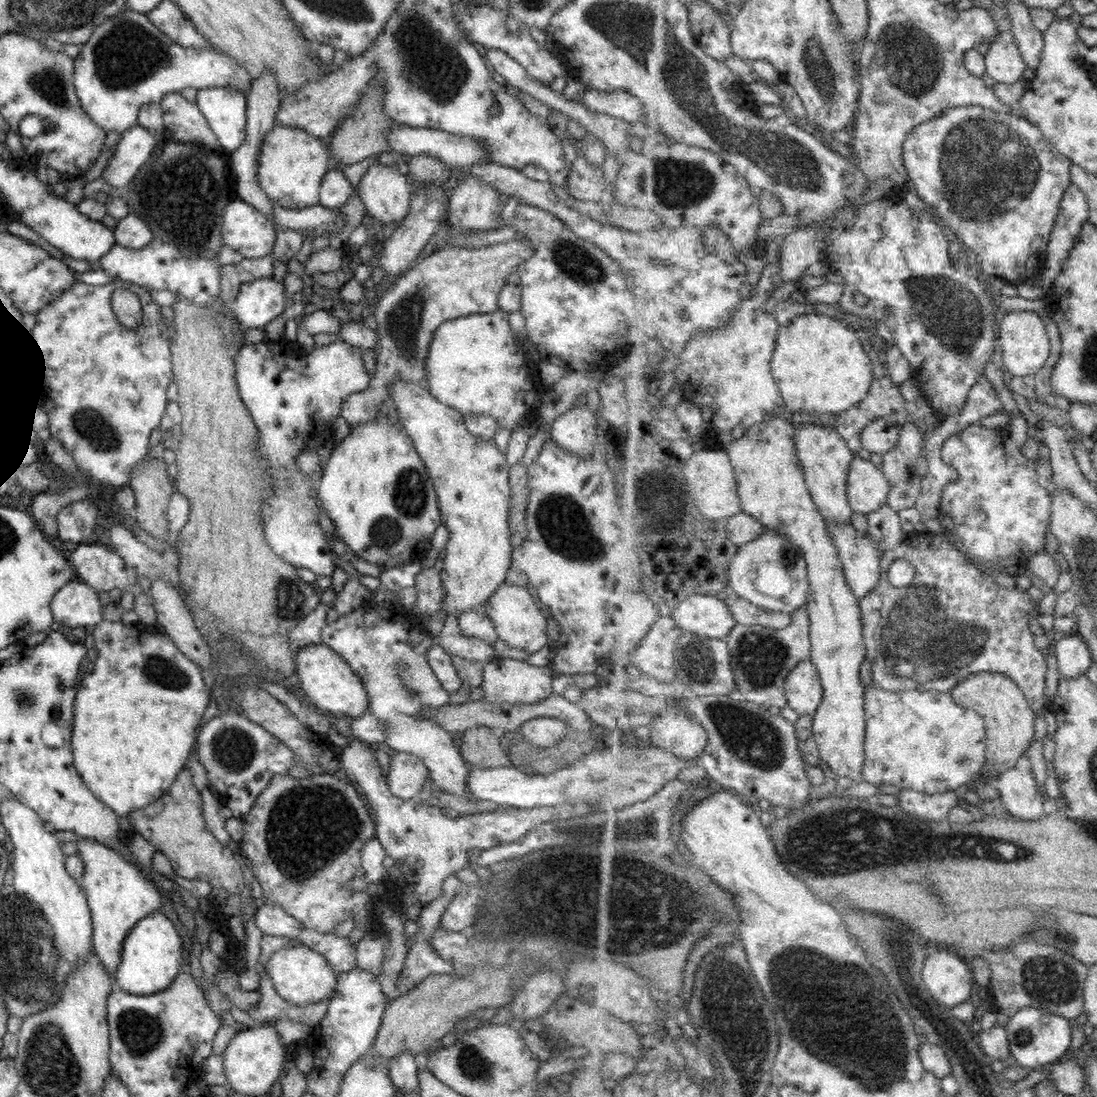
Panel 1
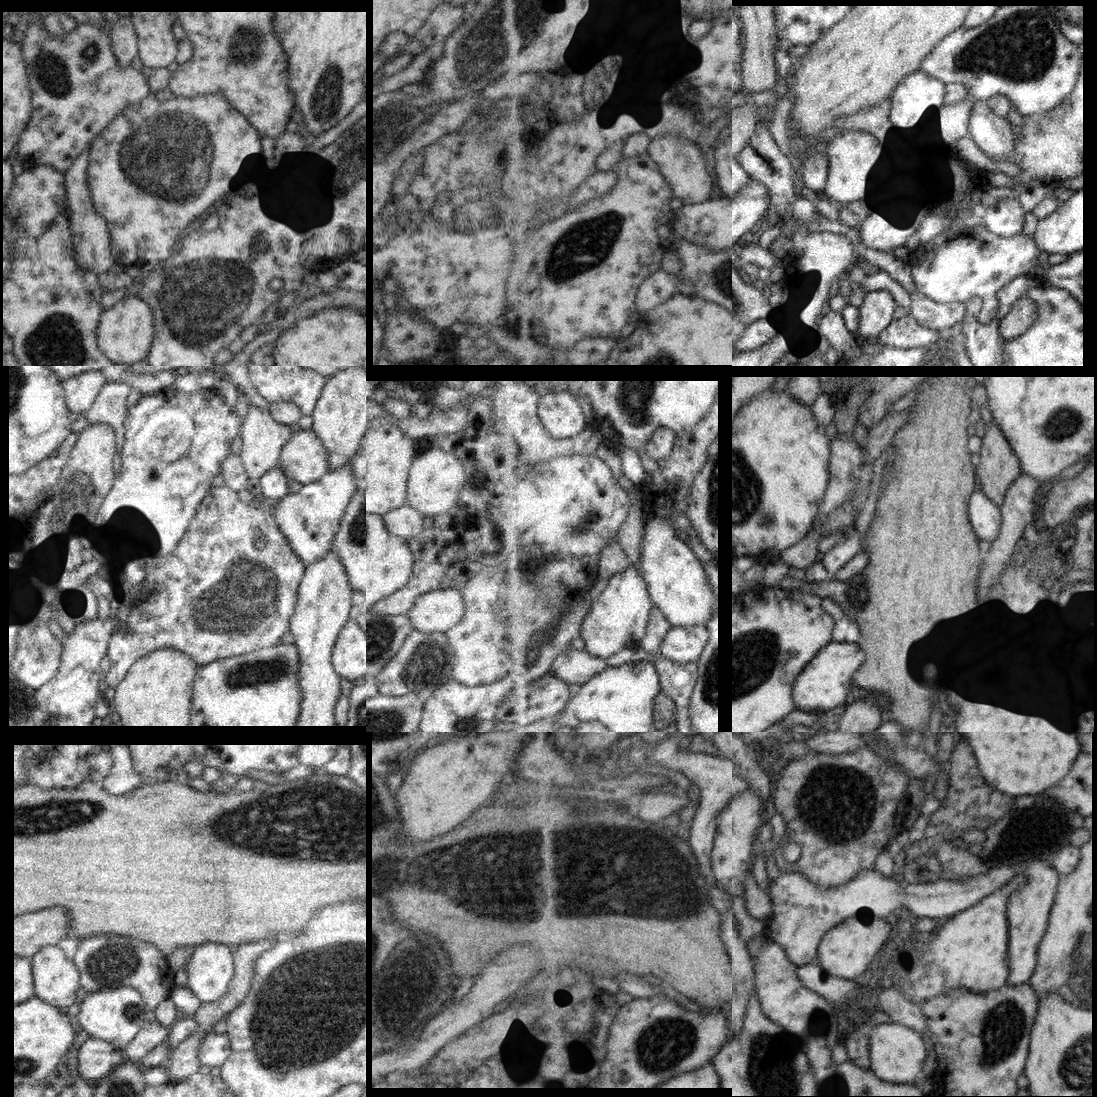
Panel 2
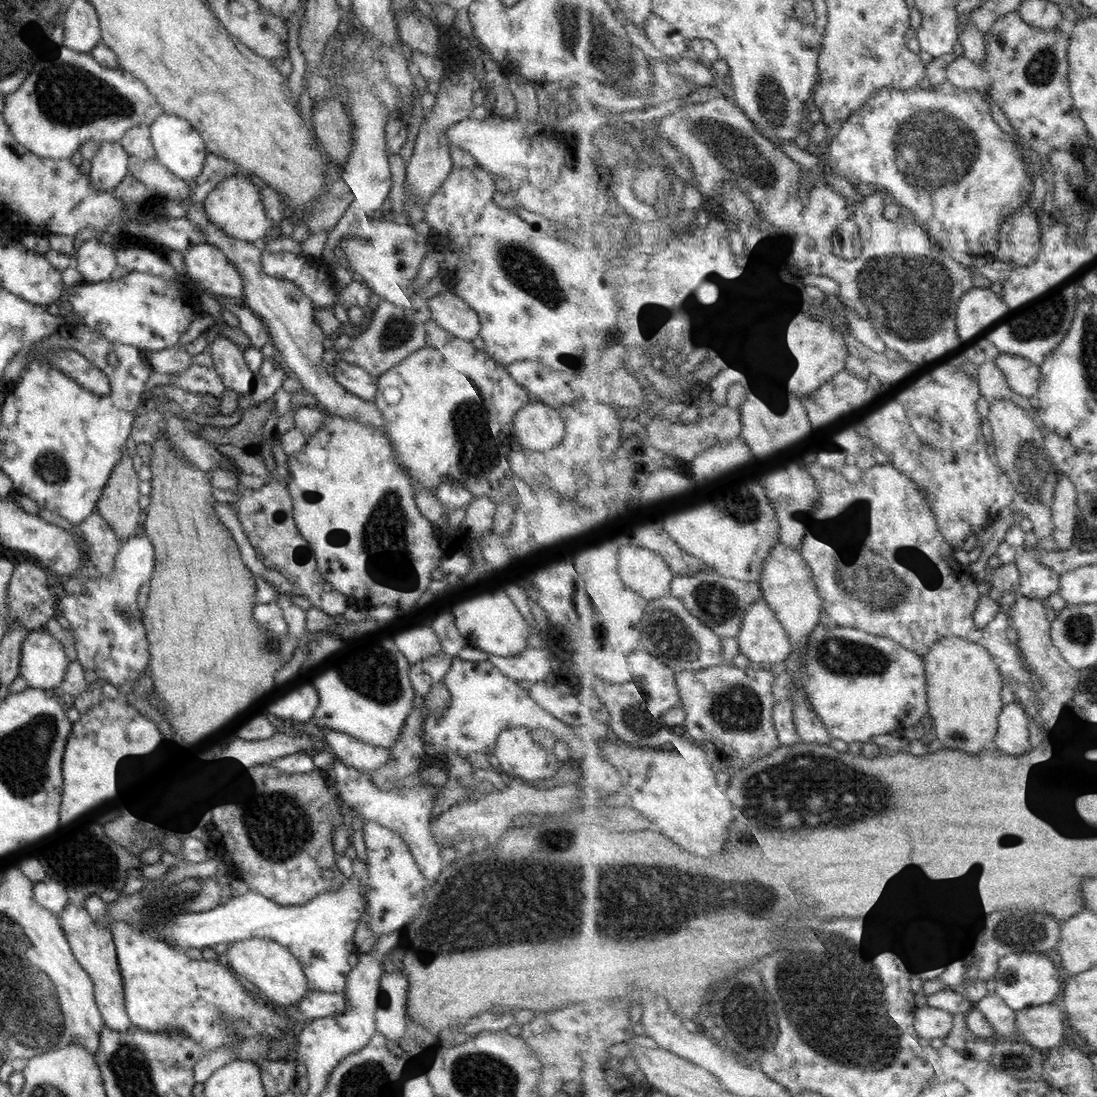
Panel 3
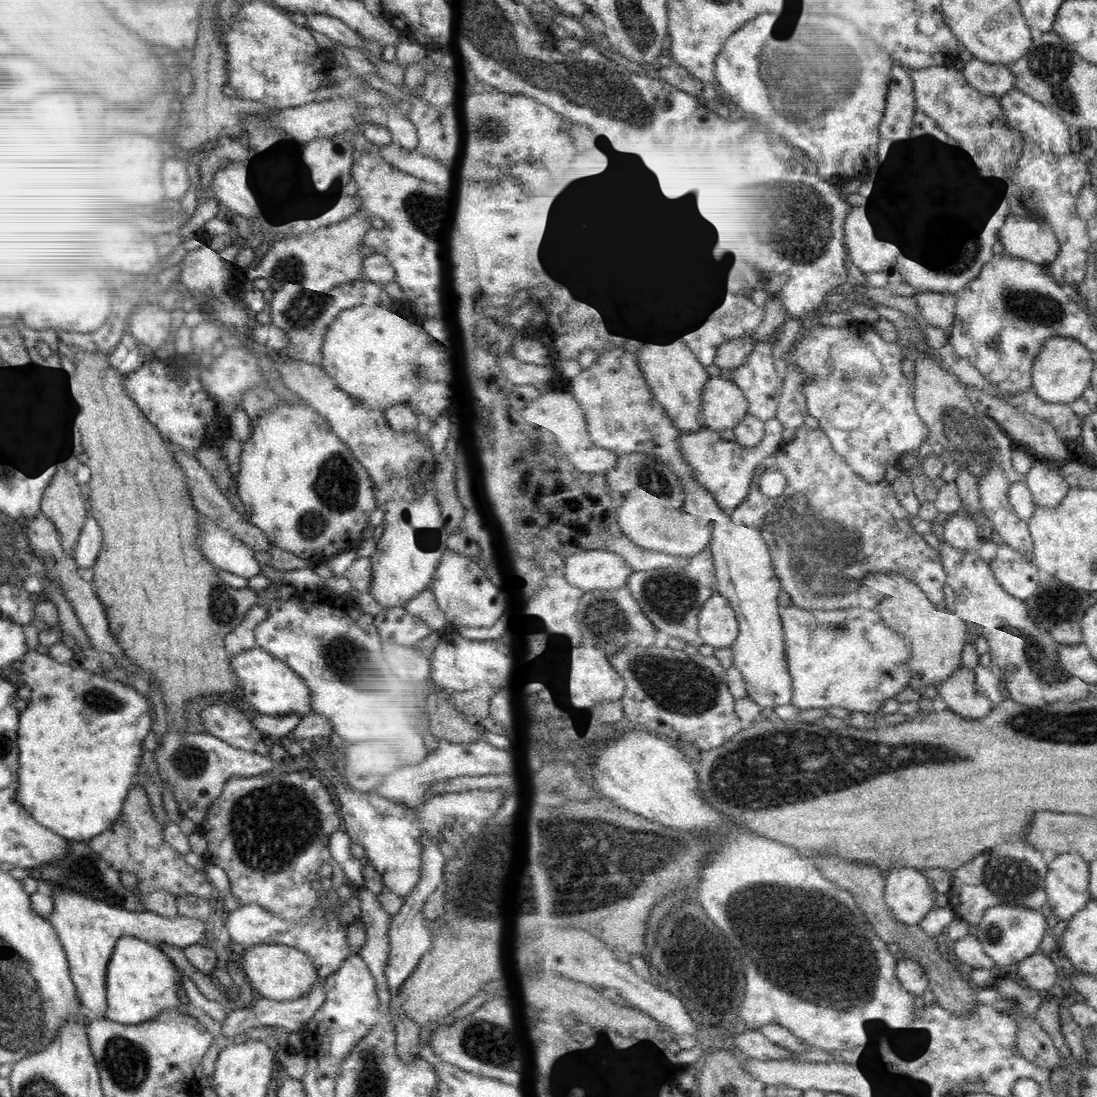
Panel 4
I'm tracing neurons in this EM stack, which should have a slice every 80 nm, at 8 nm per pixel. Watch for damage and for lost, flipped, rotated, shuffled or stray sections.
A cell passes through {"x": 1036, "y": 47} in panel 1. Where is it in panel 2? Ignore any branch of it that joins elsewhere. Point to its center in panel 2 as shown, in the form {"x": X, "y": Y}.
{"x": 122, "y": 39}

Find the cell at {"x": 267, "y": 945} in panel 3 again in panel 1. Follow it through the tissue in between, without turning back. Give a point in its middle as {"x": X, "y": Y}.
{"x": 302, "y": 977}

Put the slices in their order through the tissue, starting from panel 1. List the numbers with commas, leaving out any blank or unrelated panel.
1, 4, 2, 3

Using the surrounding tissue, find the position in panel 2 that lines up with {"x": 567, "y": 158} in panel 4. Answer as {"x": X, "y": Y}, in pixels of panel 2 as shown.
{"x": 416, "y": 198}

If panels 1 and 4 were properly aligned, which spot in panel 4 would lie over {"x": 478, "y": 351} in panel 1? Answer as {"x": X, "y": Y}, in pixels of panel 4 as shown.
{"x": 384, "y": 334}

